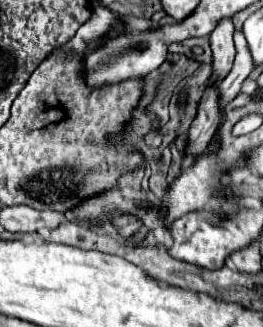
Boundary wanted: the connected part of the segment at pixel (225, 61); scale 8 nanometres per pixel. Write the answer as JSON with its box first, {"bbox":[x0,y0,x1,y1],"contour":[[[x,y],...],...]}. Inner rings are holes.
{"bbox":[209,17,235,83],"contour":[[[229,17],[221,19],[211,33],[211,51],[213,51],[213,75],[209,83],[217,83],[225,79],[229,73],[233,59],[235,59],[235,45],[233,45],[233,21]]]}

